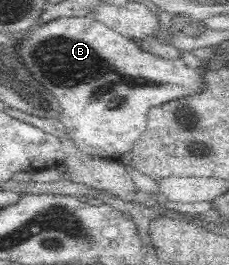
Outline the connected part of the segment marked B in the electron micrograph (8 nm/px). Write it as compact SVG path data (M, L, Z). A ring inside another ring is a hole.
M89 16L56 18L39 25L18 46L18 57L28 66L39 85L55 95L60 110L58 120L64 123L67 136L81 152L99 159L120 160L121 154L131 151L146 129L147 112L153 106L207 90L205 78L183 60L164 59L143 51L135 41Z

